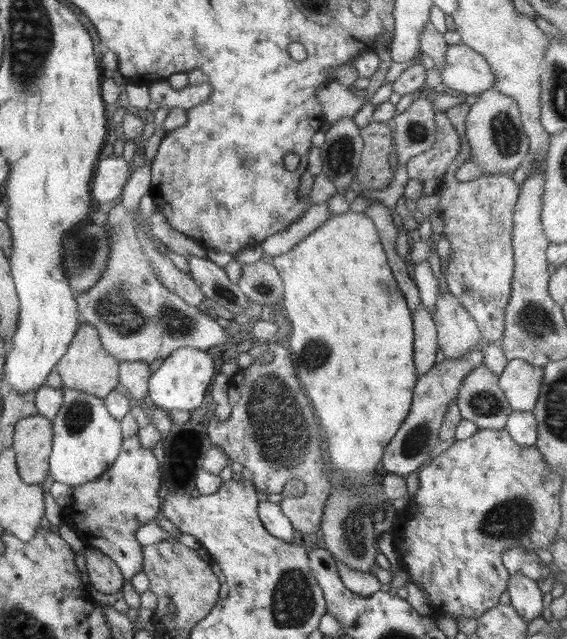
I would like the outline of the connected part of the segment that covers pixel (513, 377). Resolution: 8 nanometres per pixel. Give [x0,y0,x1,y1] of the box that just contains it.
[499,360,543,412]

